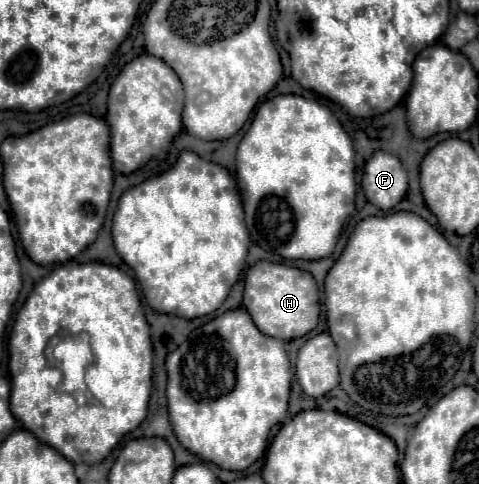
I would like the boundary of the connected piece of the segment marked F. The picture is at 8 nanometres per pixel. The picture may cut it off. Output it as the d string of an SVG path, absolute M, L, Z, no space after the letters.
M375 151L365 163L361 187L369 203L387 211L403 199L407 191L407 171L395 155Z

